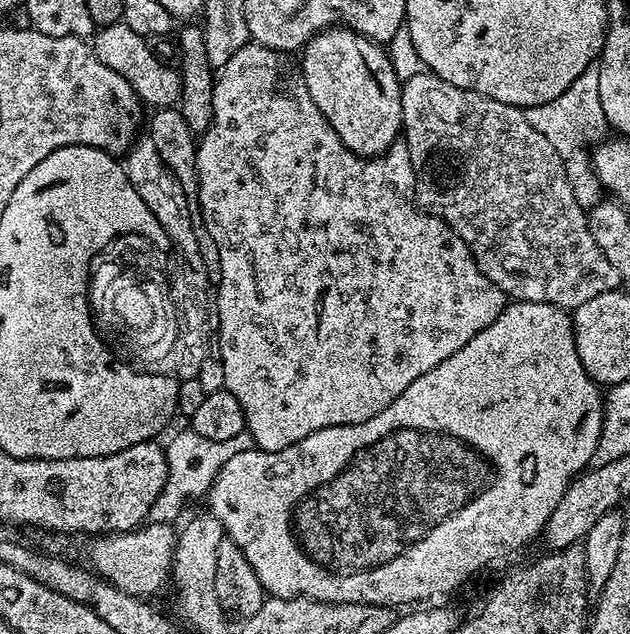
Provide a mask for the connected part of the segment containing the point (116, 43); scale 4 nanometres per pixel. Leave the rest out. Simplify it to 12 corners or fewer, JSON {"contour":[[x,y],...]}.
{"contour":[[123,20],[97,28],[96,58],[145,106],[179,102],[179,72]]}

